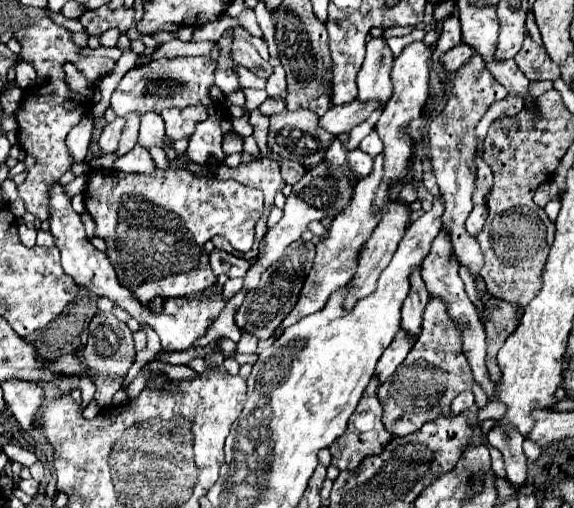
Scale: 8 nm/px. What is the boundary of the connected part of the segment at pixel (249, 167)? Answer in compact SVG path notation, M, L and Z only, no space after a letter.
M263 156L257 162L251 164L239 164L237 168L229 168L225 164L221 164L215 172L215 176L219 180L237 180L245 186L255 186L257 190L261 190L265 194L265 212L263 216L269 216L271 208L273 208L273 198L277 192L281 192L281 188L285 186L285 180L281 178L281 168L275 160Z

